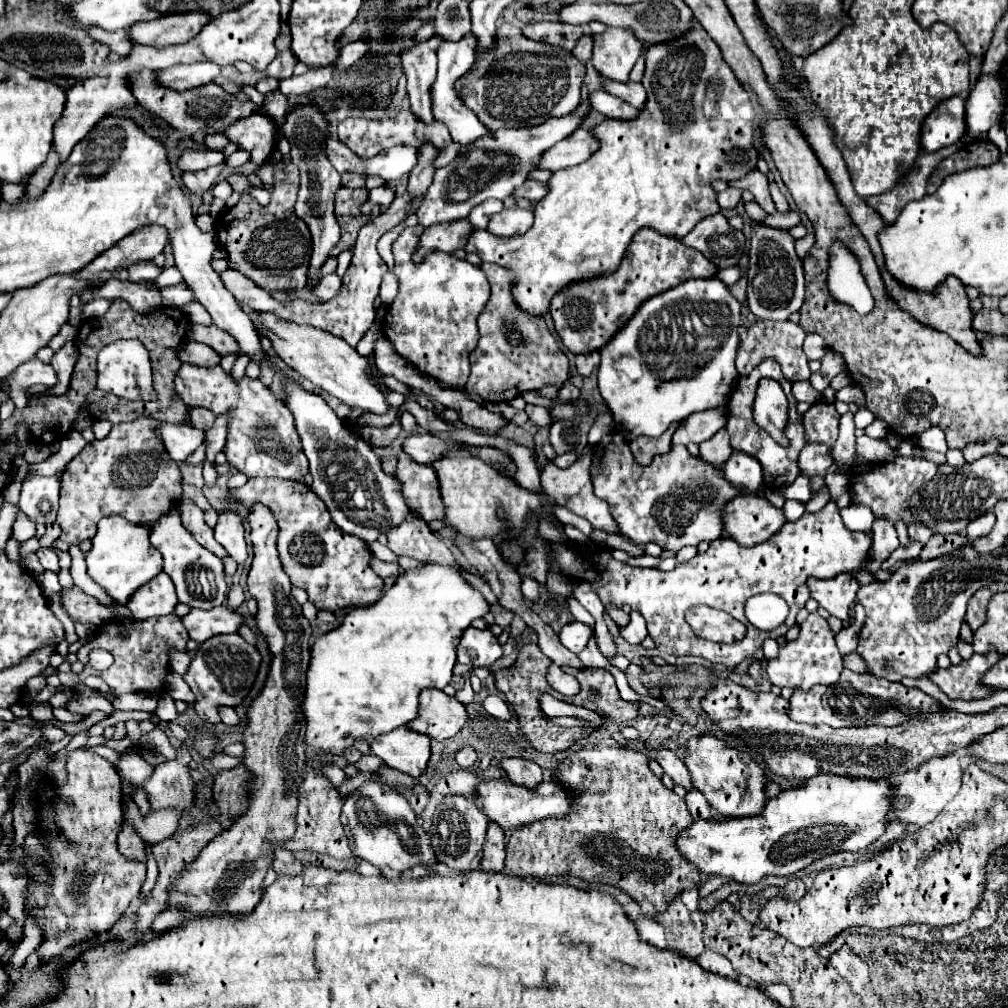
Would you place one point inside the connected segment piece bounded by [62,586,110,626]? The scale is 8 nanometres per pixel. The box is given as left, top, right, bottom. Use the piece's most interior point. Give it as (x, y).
(81, 607)

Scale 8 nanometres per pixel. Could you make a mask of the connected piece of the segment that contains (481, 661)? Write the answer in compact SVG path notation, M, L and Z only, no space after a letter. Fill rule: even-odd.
M466 628L458 642L458 662L468 666L490 666L494 660L502 656L502 646L492 636L490 630Z

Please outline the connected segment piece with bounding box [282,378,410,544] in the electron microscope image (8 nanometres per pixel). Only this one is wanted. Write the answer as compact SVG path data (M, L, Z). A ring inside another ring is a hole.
M282 378L282 386L284 386L284 394L286 394L286 400L284 400L286 402L286 408L294 416L296 432L300 436L304 454L310 460L310 474L314 478L314 488L312 490L328 506L328 512L332 514L334 524L340 526L340 530L344 530L346 534L358 536L366 544L376 542L382 532L386 534L392 528L400 526L400 522L410 514L410 508L406 506L406 498L402 494L402 484L400 484L400 480L394 474L386 474L382 470L382 462L374 454L374 450L368 446L368 442L364 442L352 428L344 426L344 422L322 400L322 396L304 390L292 378Z

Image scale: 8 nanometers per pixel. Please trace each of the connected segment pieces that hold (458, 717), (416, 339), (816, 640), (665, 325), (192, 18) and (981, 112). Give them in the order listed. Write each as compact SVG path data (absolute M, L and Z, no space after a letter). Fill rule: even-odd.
M422 690L418 716L408 724L412 730L434 740L448 740L468 722L468 712L462 702L442 690Z
M420 226L404 228L400 238L392 246L392 250L394 250L394 274L398 276L400 292L394 298L394 302L388 306L388 314L384 318L384 334L392 342L396 352L408 364L418 368L422 374L426 374L438 382L444 382L448 386L462 388L470 376L468 356L478 344L476 320L490 298L490 284L478 266L474 266L466 260L458 260L454 254L448 256L448 254L436 252L436 254L428 254L428 258L422 264L414 264L410 260L410 254L416 248L420 234L422 234Z
M810 612L808 618L800 626L798 638L794 642L788 642L786 646L782 646L778 652L778 658L768 662L766 676L778 688L808 692L816 684L826 684L826 686L836 684L842 668L844 668L842 654L838 652L834 632L830 630L828 622L818 612Z
M718 276L706 278L706 280L686 280L676 288L670 288L662 294L648 298L634 312L634 316L628 320L628 324L618 334L614 334L606 346L600 348L598 388L600 388L604 402L608 404L610 412L612 412L612 416L614 416L616 430L620 430L630 440L634 436L640 436L640 434L650 436L650 438L658 438L672 422L682 422L698 410L726 406L728 398L736 386L736 380L738 380L738 372L734 368L734 362L736 362L738 344L740 344L740 338L738 338L740 310L742 310L742 304L732 296L728 286ZM692 314L700 316L704 320L704 324L708 324L708 318L710 318L710 326L714 324L712 328L716 328L716 336L702 338L702 342L712 342L712 348L698 350L700 340L688 344L690 340L686 336L694 334L694 328L690 322ZM620 354L630 354L630 356L638 358L638 362L642 366L642 378L640 380L630 380L622 372L614 370L612 362Z
M188 12L188 14L170 14L164 18L158 18L156 22L136 22L130 26L130 42L132 46L172 46L172 44L184 44L192 40L204 22L208 22L210 14Z
M990 74L980 76L966 100L966 134L980 138L994 124L998 124L1004 112L1004 88L1002 82Z

